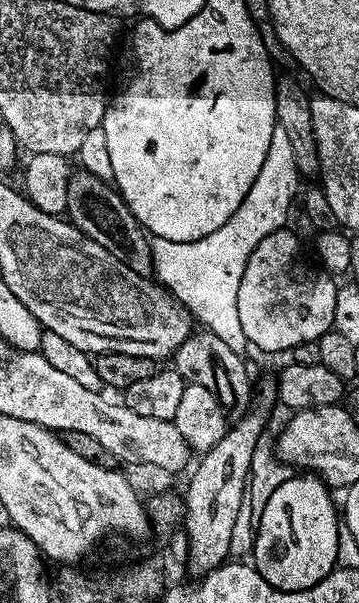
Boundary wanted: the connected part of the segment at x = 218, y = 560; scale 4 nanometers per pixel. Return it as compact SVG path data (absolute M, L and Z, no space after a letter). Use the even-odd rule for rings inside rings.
M274 377L258 383L252 397L250 408L238 417L226 429L226 433L205 452L197 468L194 470L186 492L183 492L185 502L185 518L183 530L188 538L188 556L185 569L200 579L207 573L217 569L228 561L231 550L231 535L241 508L241 502L248 493L248 480L251 473L251 459L257 446L259 436L266 433L273 406L278 403L277 383Z

